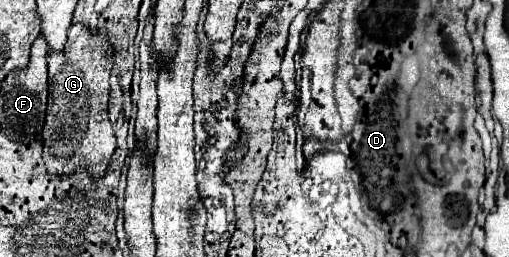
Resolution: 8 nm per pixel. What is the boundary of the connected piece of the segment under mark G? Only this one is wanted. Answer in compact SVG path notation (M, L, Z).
M83 23L69 27L69 39L61 53L49 51L49 105L43 127L43 159L49 175L69 175L85 167L89 175L101 177L115 151L115 135L107 117L109 103L109 71L113 67L113 47L107 31L91 31Z

